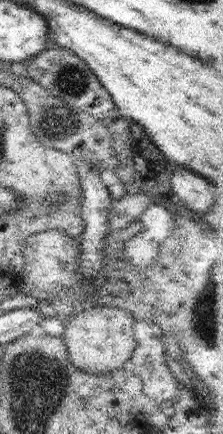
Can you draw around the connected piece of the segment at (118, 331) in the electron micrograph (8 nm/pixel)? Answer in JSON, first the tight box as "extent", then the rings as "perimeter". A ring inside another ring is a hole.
{"extent":[61,306,136,373],"perimeter":[[[95,306],[74,313],[64,326],[61,335],[70,355],[70,361],[85,372],[107,373],[114,369],[122,369],[136,349],[134,340],[134,323],[136,316],[126,309],[111,306]]]}

